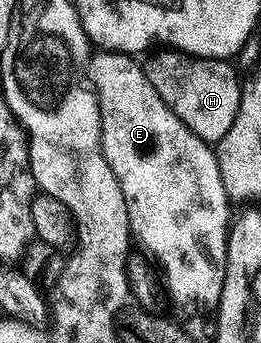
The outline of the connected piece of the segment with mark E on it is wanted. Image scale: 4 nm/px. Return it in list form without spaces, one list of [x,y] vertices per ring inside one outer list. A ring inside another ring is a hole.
[[[99,50],[97,53],[91,54],[88,82],[94,88],[94,94],[98,96],[98,108],[102,118],[102,152],[112,173],[116,173],[116,177],[120,181],[120,189],[124,193],[124,201],[128,209],[128,221],[133,242],[137,246],[139,243],[162,266],[162,275],[166,278],[166,291],[170,294],[171,301],[180,310],[187,311],[190,315],[196,314],[197,311],[213,312],[218,306],[224,289],[226,236],[232,222],[232,210],[230,211],[232,200],[226,194],[224,181],[220,177],[220,165],[215,148],[211,144],[205,143],[200,137],[196,137],[196,133],[192,133],[192,129],[188,129],[188,125],[184,125],[184,121],[180,121],[180,117],[176,117],[176,113],[172,113],[172,109],[168,109],[168,105],[164,105],[164,97],[160,97],[160,93],[156,93],[156,89],[152,89],[152,81],[148,81],[143,64],[137,63],[138,61],[135,56],[123,55],[120,51]]]

